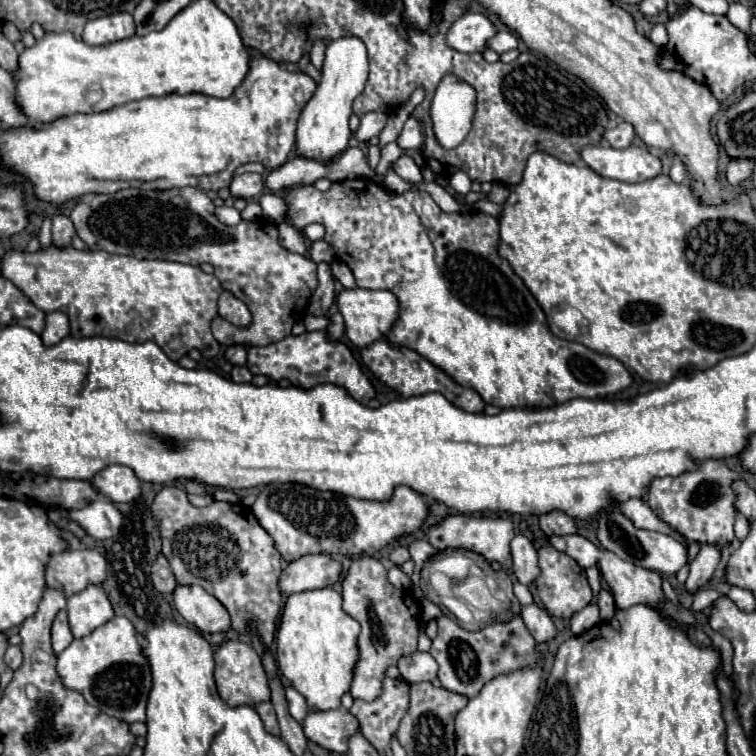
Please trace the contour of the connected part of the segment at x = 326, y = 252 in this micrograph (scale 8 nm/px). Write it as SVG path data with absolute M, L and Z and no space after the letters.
M324 239L314 241L314 243L310 245L310 257L312 257L316 263L320 263L320 261L332 261L332 255L330 255L330 253L334 253L334 251L332 251L332 247L330 247Z

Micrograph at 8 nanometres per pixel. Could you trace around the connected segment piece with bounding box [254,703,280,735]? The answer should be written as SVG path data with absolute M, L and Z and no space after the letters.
M258 703L254 709L256 709L256 713L260 715L260 719L262 719L266 731L272 733L272 735L278 735L280 731L278 731L278 721L276 721L274 705L272 705L272 703Z

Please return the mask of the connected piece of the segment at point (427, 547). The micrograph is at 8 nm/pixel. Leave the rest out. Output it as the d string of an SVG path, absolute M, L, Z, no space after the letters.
M414 541L414 543L410 545L410 555L412 555L412 561L414 561L416 569L422 569L422 565L424 565L428 559L436 557L438 551L436 551L428 541Z

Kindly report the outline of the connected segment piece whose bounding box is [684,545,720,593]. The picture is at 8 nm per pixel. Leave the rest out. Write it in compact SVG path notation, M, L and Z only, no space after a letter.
M702 545L700 553L690 563L690 575L684 583L684 589L688 593L696 593L702 585L706 585L714 573L718 561L720 561L720 551L716 549L716 545Z

